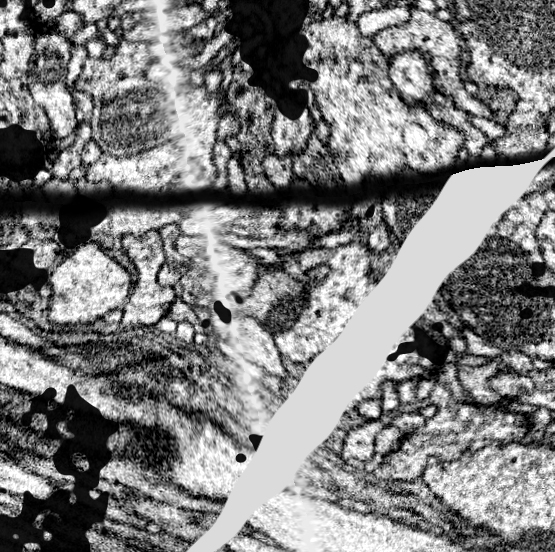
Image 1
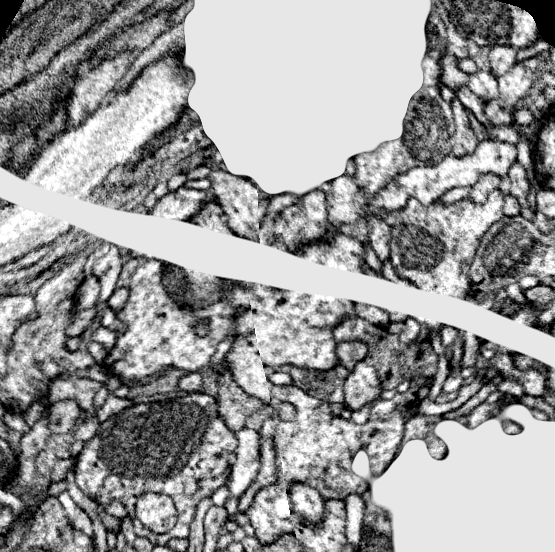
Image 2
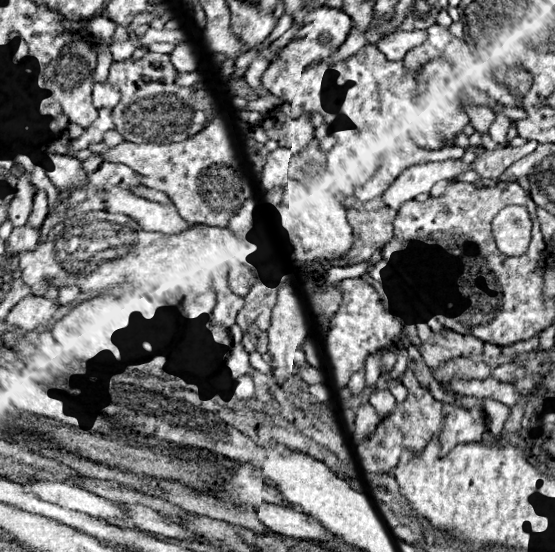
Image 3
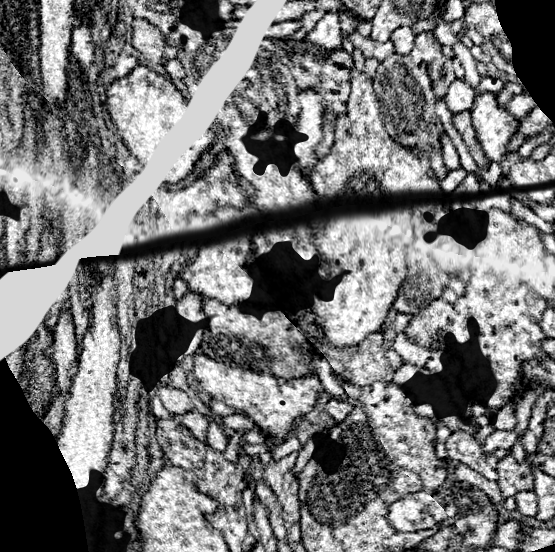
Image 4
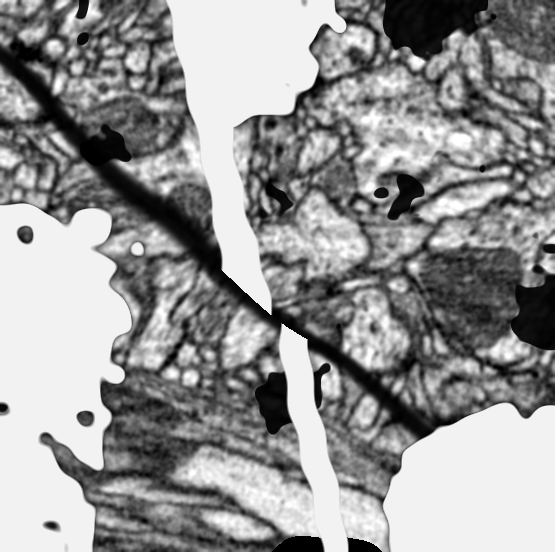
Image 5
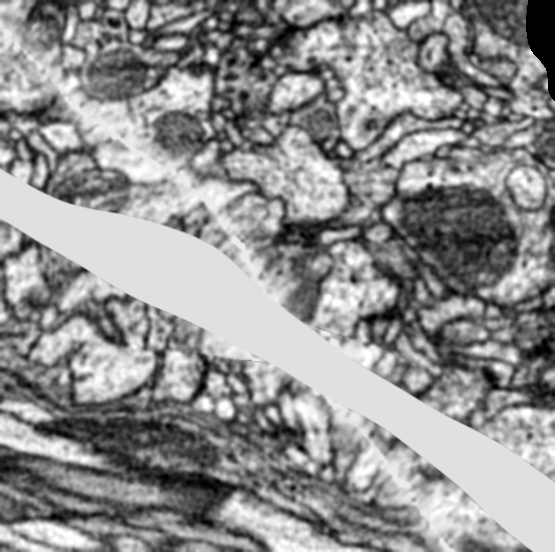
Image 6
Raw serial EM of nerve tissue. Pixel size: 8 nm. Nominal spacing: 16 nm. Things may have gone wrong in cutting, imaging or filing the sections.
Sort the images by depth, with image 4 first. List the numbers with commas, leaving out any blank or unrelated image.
4, 3, 6, 5, 1, 2

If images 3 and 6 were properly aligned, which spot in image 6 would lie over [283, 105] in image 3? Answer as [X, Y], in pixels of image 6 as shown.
[296, 30]

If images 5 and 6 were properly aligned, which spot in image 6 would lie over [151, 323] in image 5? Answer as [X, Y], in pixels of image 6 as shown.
[168, 359]

